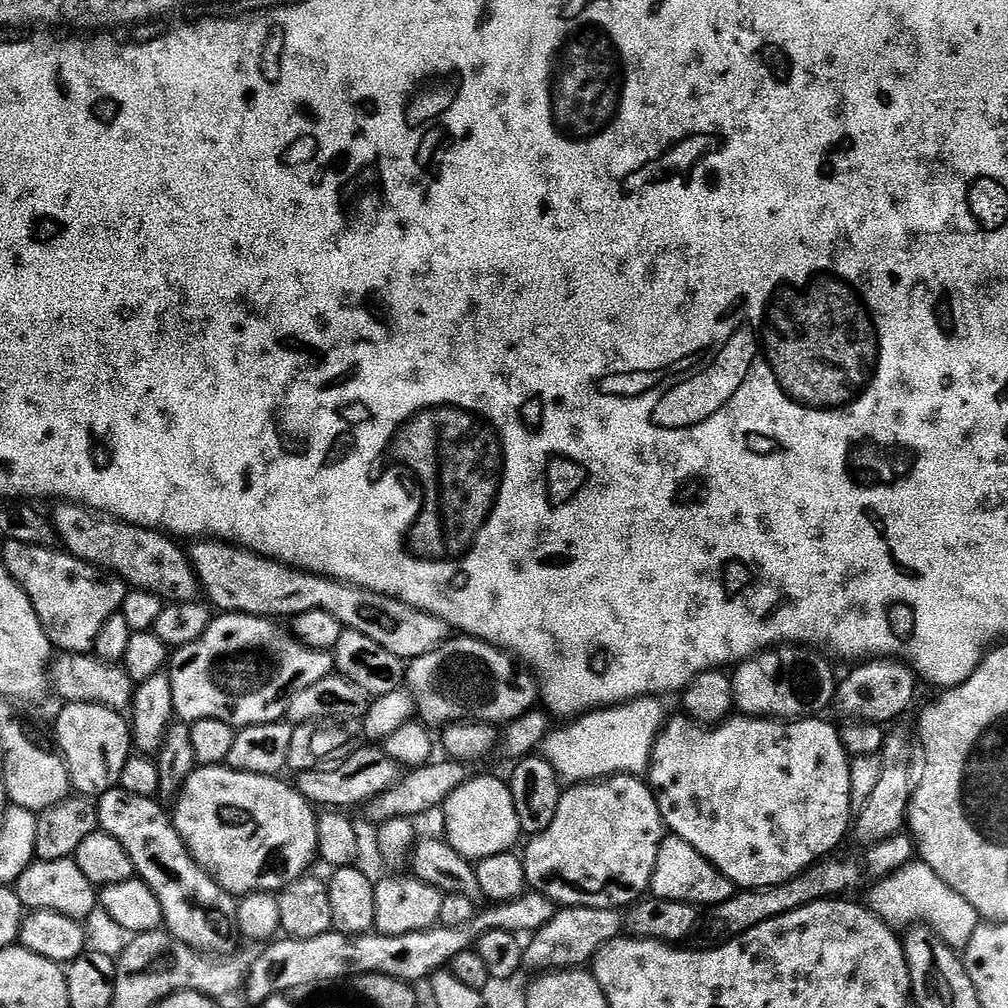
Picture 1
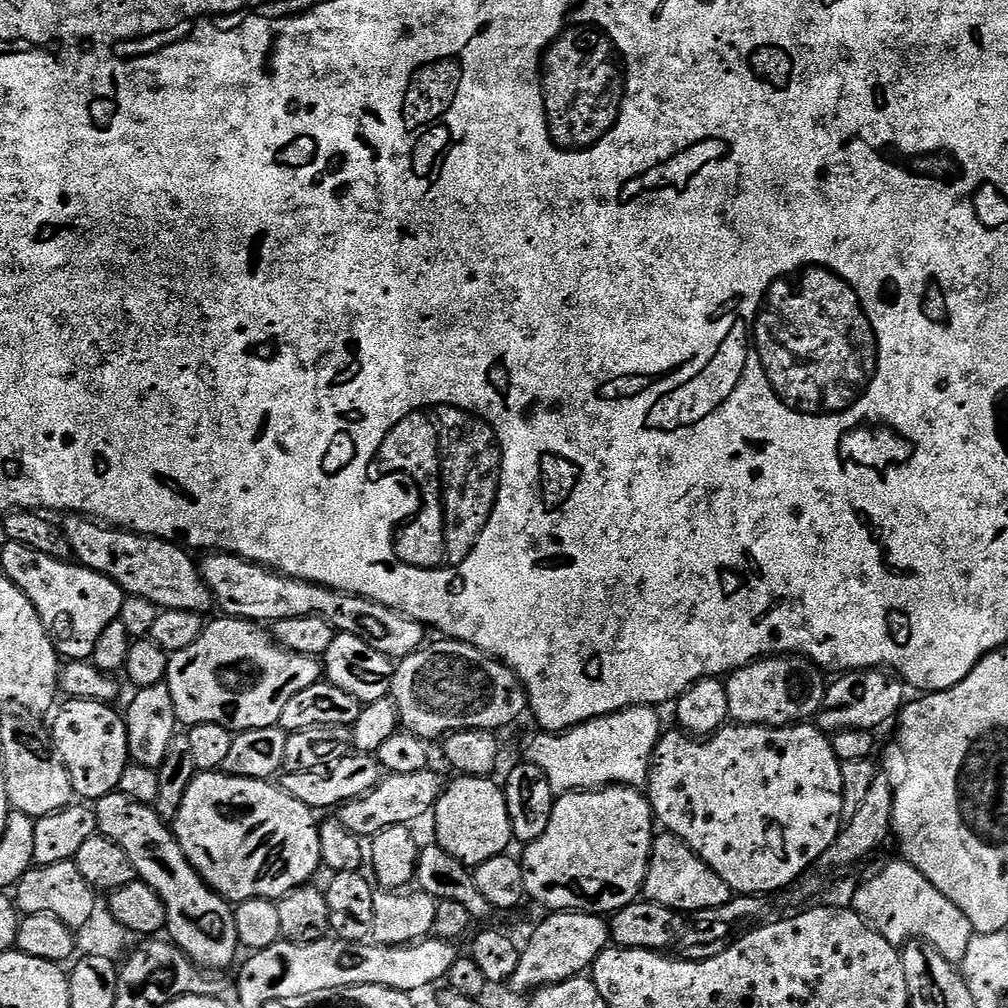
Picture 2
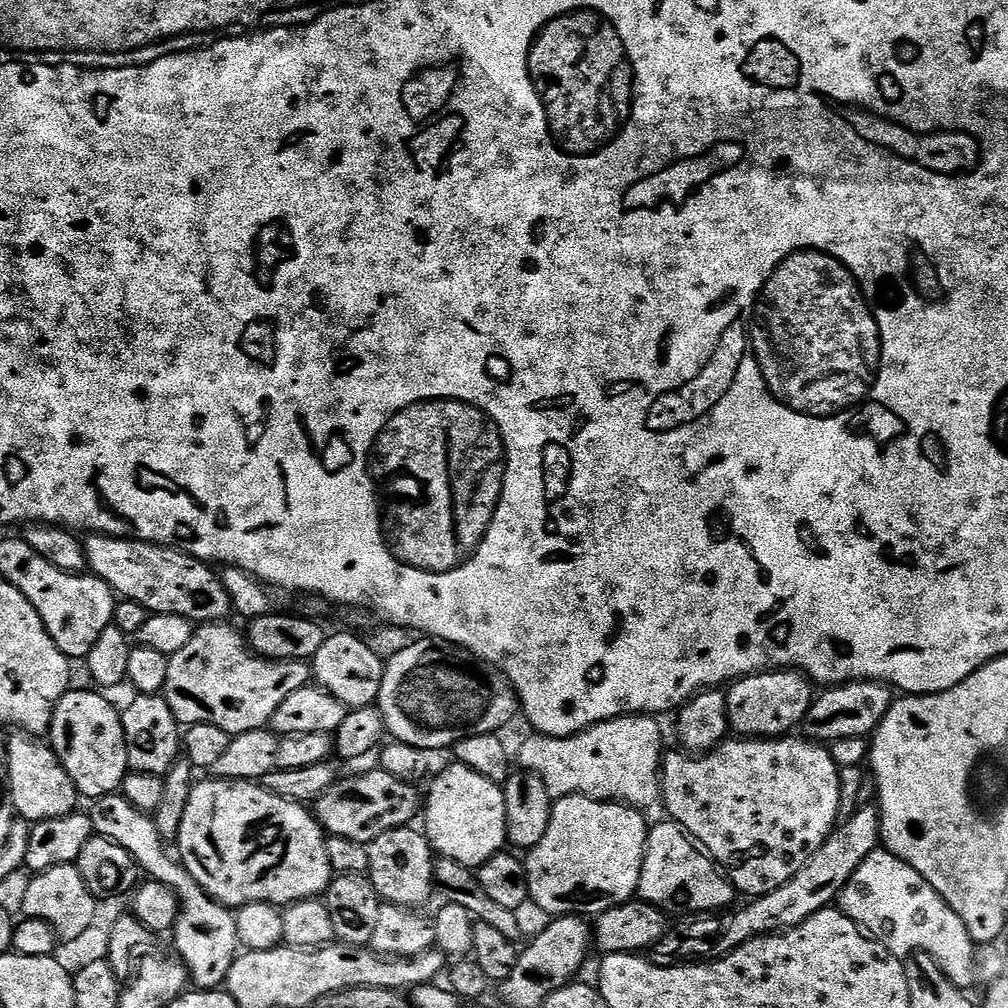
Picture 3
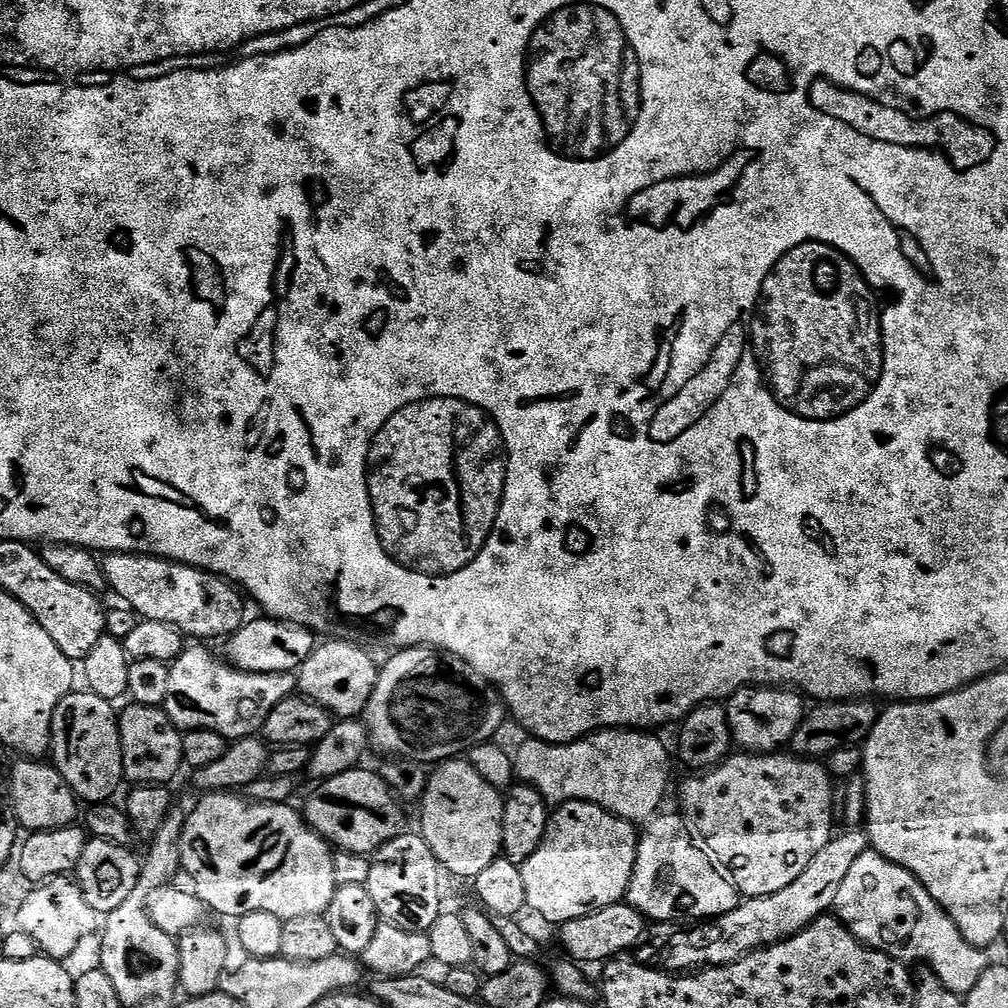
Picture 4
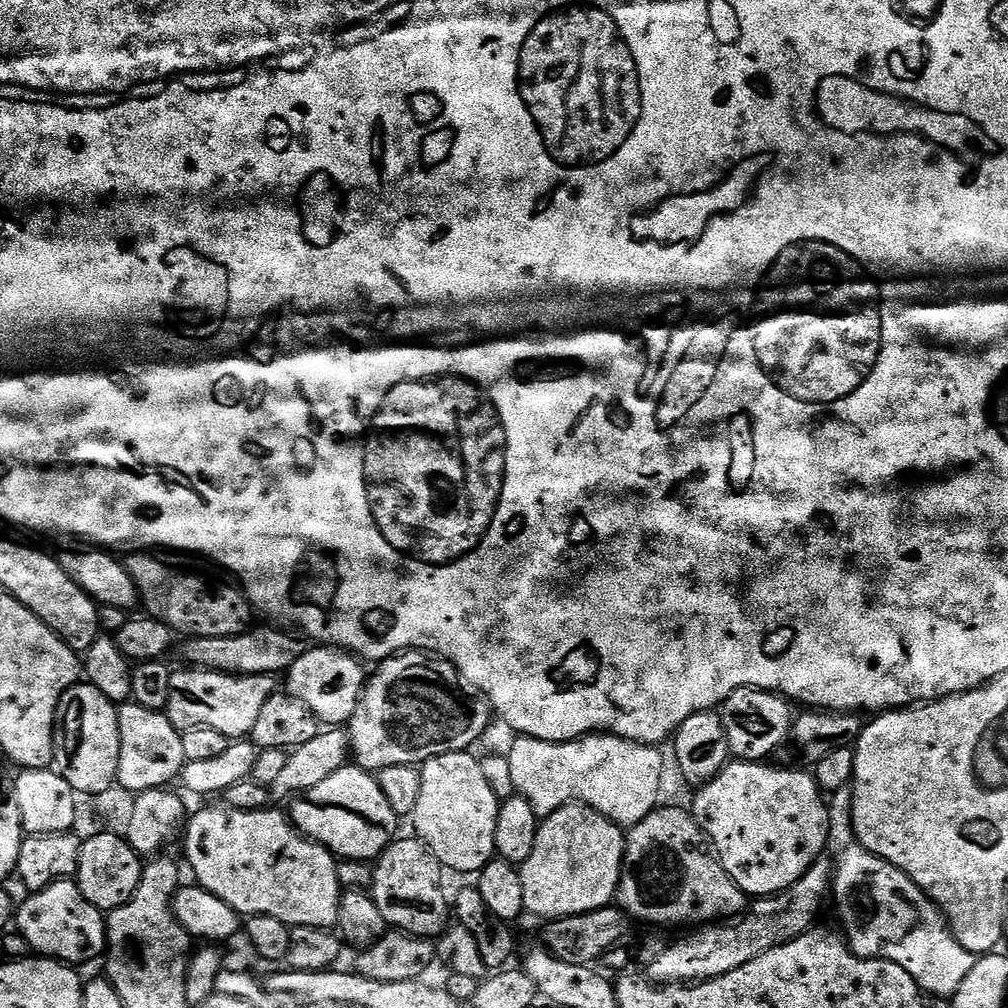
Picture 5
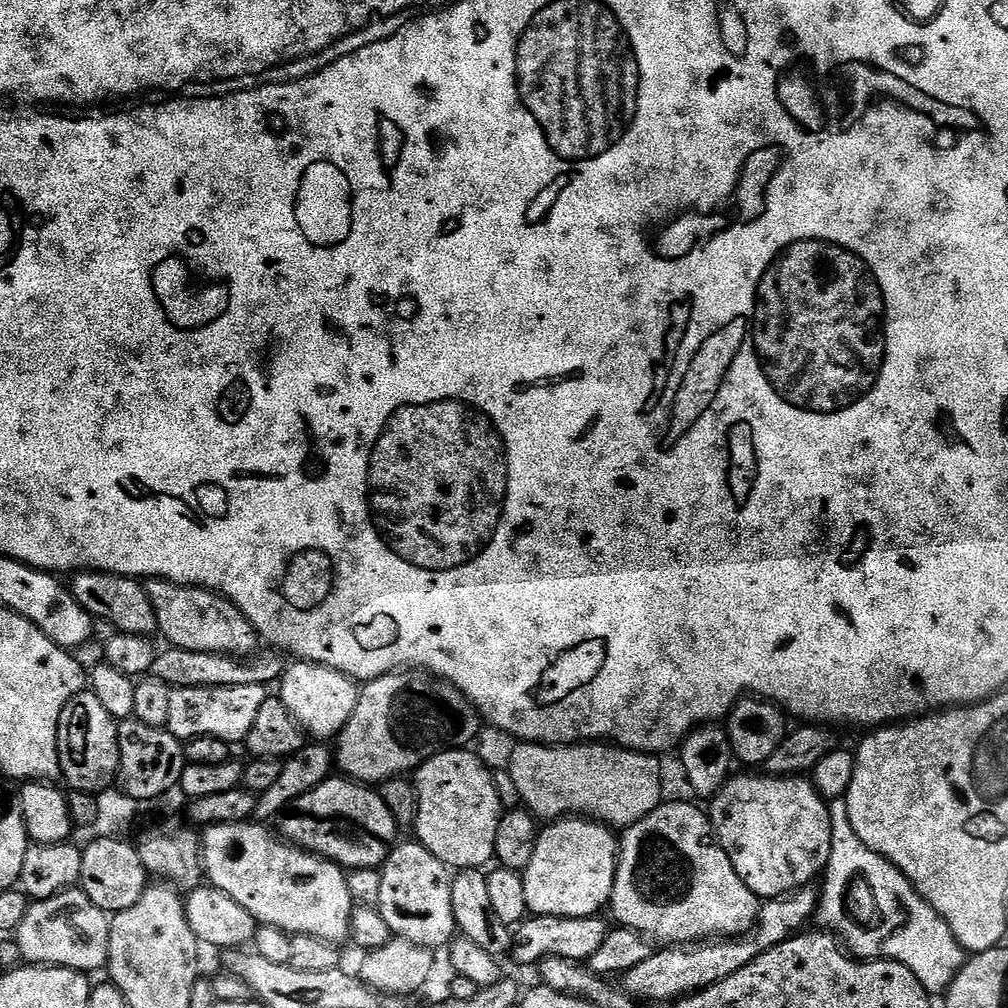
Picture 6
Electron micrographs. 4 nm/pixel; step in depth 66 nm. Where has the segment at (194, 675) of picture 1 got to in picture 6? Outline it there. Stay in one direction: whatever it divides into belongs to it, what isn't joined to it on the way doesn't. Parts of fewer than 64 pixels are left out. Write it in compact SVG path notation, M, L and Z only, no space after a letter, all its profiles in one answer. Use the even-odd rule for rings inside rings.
M262 684L233 688L173 688L167 730L182 742L199 736L213 736L236 746L239 740L240 743L247 741L250 726L254 726L258 709L262 707L262 702L266 702L269 694L269 689Z

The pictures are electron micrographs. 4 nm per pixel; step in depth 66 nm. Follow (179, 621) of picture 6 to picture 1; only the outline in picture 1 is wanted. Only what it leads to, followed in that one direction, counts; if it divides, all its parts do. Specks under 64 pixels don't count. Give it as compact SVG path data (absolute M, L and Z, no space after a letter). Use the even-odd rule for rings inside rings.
M75 502L57 504L60 505L50 512L52 526L56 529L59 543L73 556L119 576L132 588L153 592L165 602L184 604L201 595L200 581L192 569L192 561L171 535L140 528L135 523L125 524Z

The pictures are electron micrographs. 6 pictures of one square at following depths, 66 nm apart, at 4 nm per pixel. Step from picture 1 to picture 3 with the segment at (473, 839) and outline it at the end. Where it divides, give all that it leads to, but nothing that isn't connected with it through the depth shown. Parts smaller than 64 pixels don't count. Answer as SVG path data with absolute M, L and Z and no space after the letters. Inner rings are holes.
M459 762L435 773L432 789L422 808L422 831L437 857L479 870L487 860L505 851L508 844L506 798L503 787Z

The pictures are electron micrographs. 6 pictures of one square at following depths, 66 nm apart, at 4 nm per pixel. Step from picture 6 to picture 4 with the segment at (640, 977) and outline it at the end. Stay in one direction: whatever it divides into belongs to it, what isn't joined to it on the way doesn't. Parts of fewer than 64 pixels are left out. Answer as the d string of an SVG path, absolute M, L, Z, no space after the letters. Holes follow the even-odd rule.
M844 830L841 834L833 835L814 858L810 858L810 866L790 882L778 894L762 894L741 899L734 910L724 916L718 916L701 923L688 936L685 944L673 943L667 949L667 967L676 974L688 974L693 970L706 968L721 968L733 964L757 952L759 948L769 948L772 944L781 944L791 936L797 936L821 916L833 911L838 890L842 882L846 882L846 874L850 874L850 866L854 866L854 858L869 851L868 834L864 830Z

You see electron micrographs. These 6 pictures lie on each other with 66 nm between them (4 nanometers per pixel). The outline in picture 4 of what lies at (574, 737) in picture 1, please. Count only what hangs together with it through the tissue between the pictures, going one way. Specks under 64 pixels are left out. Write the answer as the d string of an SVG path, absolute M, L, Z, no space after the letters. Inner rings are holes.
M605 728L570 744L547 744L545 740L528 738L514 755L515 775L531 788L537 788L549 805L585 800L602 806L624 820L647 822L661 811L660 803L668 788L668 748L656 736L659 735L648 730Z

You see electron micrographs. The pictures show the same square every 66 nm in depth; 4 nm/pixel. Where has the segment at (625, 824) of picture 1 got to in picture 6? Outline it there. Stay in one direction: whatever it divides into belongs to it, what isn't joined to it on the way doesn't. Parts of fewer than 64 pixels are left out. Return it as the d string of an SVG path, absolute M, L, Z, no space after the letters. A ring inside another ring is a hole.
M561 818L549 823L548 828L536 837L534 854L522 875L526 906L532 916L557 916L558 918L586 918L595 916L600 907L612 898L613 878L616 877L618 840L611 827L588 818Z

